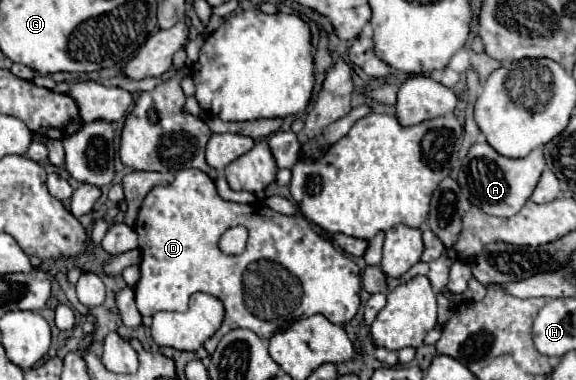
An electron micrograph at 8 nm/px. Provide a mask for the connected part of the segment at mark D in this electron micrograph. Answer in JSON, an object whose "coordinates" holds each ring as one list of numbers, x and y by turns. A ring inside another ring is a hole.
{"coordinates":[[200,170,178,172,174,182,166,186,156,186,144,198,138,220,136,234,140,244,140,280,136,284,136,306,142,316,154,316,160,310,184,312,188,298,194,292,206,292,216,296,224,308,226,316,220,330,204,342,208,354,214,352,216,344,224,334,236,328,248,328,256,332,262,340,268,340,274,332,290,328,296,320,312,314,326,316,332,324,344,324,352,320,360,308,360,270,344,252,332,246,318,230,302,216,284,216,270,210,264,204,236,204,226,202,218,196,212,178],[232,226,244,226,248,230,248,244,242,254,228,256,220,250,220,236]]}

